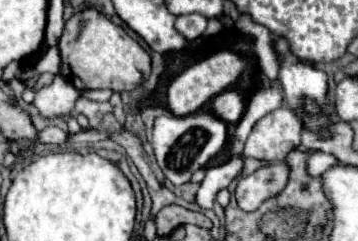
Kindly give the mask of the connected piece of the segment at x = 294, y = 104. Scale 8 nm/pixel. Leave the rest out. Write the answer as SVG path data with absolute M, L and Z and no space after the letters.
M275 37L275 51L281 55L281 69L279 69L279 79L283 85L285 93L285 103L297 113L301 123L311 129L321 129L323 123L331 121L329 115L323 117L307 117L299 105L301 97L309 97L315 101L319 107L325 105L325 95L327 95L327 75L309 63L299 63L299 59L289 51L289 45L285 39Z

